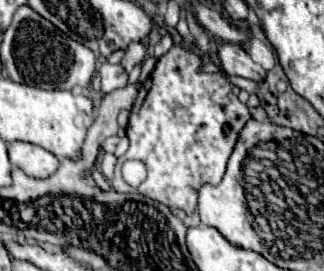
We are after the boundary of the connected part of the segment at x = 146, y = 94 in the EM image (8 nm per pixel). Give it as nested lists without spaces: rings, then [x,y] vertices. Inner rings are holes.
[[[173,45],[155,65],[153,73],[139,87],[139,95],[133,103],[127,137],[129,149],[123,157],[117,159],[115,173],[111,185],[117,193],[141,193],[149,199],[155,199],[163,205],[173,205],[183,209],[187,215],[197,211],[197,197],[203,185],[219,185],[225,175],[229,155],[235,149],[241,129],[251,121],[251,113],[245,103],[241,103],[233,91],[231,83],[223,75],[209,75],[203,71],[203,61],[191,49],[183,45]],[[127,159],[141,159],[147,165],[147,179],[139,187],[131,187],[125,183],[121,175],[121,167]]]

